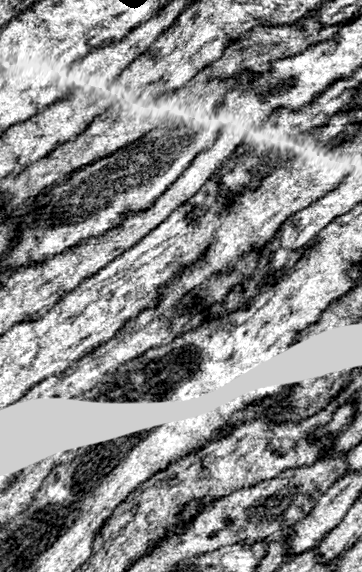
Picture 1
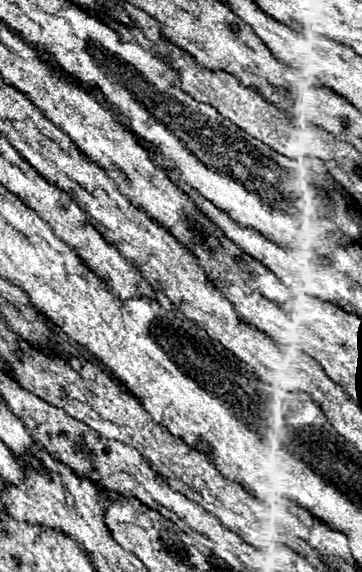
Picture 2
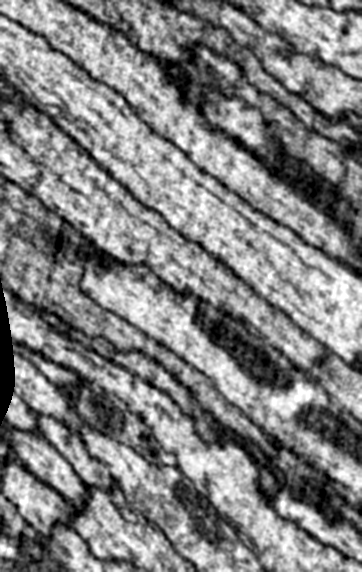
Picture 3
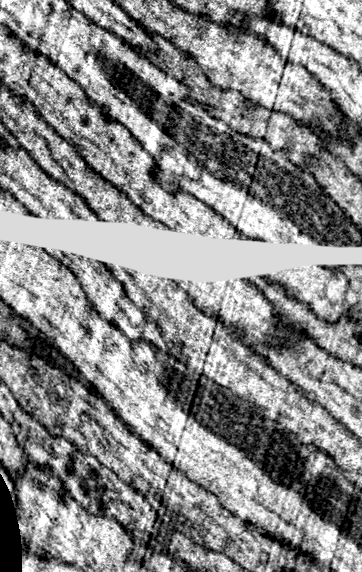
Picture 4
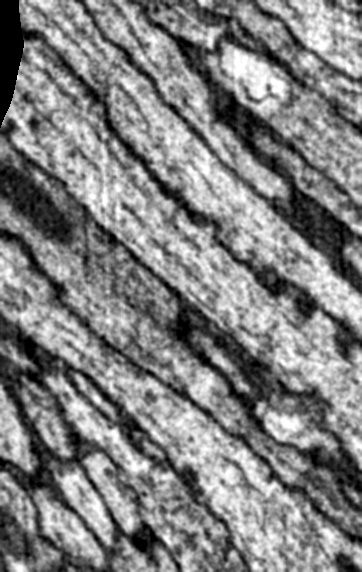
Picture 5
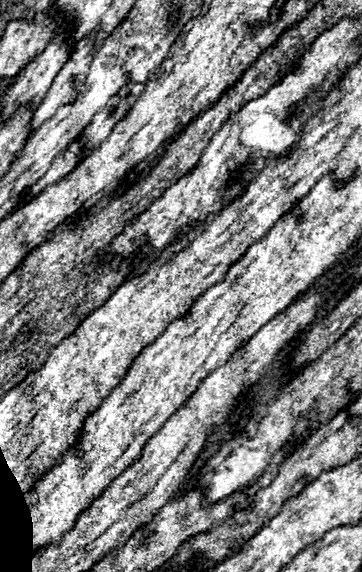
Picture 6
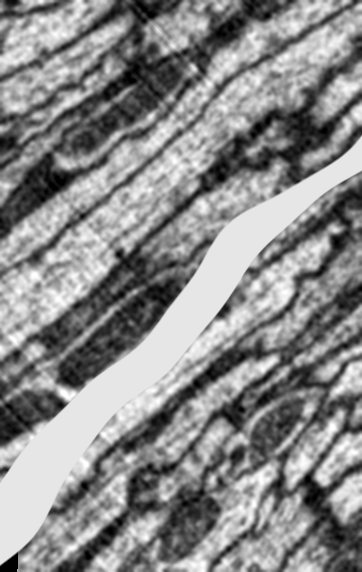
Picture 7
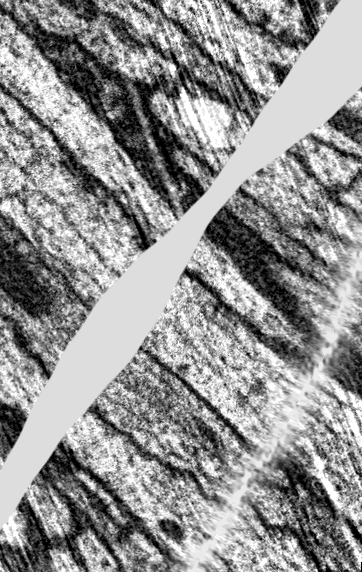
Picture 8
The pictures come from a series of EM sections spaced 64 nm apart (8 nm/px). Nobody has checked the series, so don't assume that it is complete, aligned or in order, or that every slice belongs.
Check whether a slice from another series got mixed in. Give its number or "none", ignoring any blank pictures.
none

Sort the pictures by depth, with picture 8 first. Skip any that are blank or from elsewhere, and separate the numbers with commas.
8, 5, 6, 3, 7, 1, 2, 4

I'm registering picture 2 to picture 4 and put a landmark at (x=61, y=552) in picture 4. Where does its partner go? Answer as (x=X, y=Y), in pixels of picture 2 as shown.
(x=49, y=511)

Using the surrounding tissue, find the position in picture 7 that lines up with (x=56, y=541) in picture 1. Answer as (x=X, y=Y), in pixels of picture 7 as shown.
(x=34, y=426)

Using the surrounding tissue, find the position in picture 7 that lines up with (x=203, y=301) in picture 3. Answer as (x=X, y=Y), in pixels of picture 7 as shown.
(x=147, y=288)

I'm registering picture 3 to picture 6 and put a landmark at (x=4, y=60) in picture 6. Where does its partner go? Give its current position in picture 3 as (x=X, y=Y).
(x=36, y=504)

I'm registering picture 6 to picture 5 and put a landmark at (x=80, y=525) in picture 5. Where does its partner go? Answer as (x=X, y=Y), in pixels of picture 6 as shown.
(x=51, y=24)

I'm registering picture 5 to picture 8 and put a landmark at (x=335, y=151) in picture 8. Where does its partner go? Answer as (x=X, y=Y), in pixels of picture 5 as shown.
(x=347, y=79)

